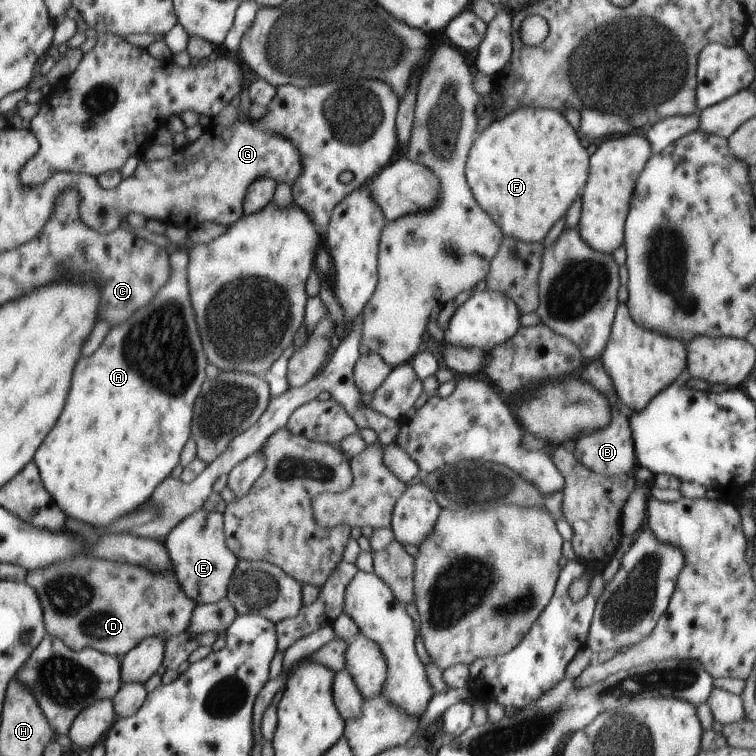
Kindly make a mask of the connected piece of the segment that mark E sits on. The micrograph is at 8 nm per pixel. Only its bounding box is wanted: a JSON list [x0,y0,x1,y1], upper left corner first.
[163,509,236,604]

